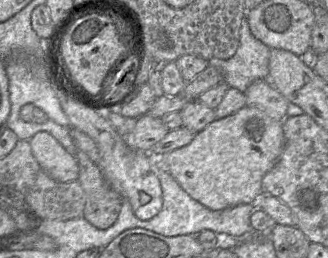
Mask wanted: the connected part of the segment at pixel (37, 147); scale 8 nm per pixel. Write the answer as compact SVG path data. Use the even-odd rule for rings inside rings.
M37 132L28 142L32 155L52 179L62 183L78 179L78 162L50 133Z

